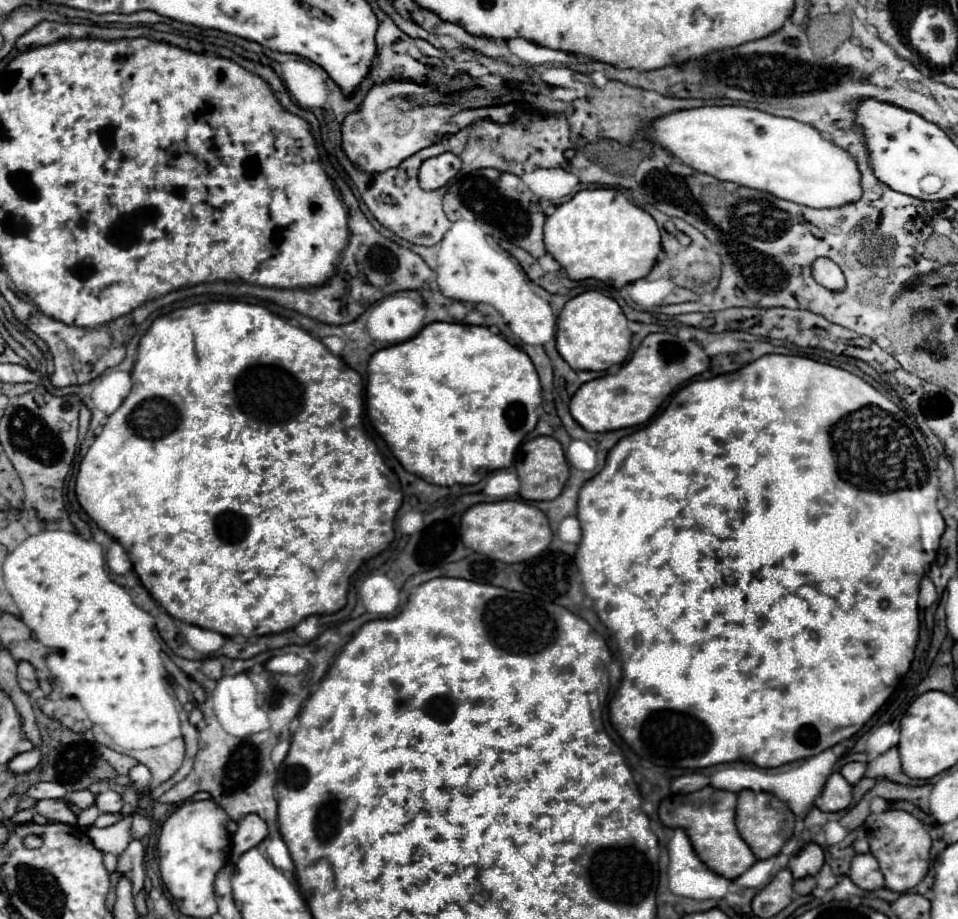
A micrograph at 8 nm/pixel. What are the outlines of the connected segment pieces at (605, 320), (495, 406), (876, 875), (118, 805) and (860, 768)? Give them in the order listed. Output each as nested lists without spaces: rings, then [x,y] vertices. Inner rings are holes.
[[[590,290],[568,300],[558,316],[556,349],[572,370],[608,370],[622,364],[630,352],[632,330],[616,300],[599,290]]]
[[[432,322],[420,334],[416,334],[414,338],[410,338],[402,344],[382,348],[370,358],[370,362],[368,362],[366,402],[368,402],[368,416],[370,416],[372,426],[382,434],[382,438],[390,446],[392,454],[400,460],[400,464],[408,472],[420,476],[422,480],[426,480],[430,484],[440,484],[440,486],[478,484],[490,472],[512,466],[514,454],[516,454],[520,442],[524,440],[524,436],[528,432],[534,430],[534,426],[538,422],[538,412],[540,412],[540,406],[542,406],[542,388],[540,380],[538,380],[538,374],[536,374],[536,368],[534,368],[532,360],[528,358],[528,354],[514,348],[512,344],[508,344],[502,336],[492,334],[486,326],[468,326],[468,324],[454,324],[454,322]]]
[[[872,854],[854,856],[848,870],[848,878],[864,892],[874,892],[884,886],[884,876]]]
[[[104,790],[96,796],[96,806],[100,812],[120,812],[122,810],[122,798],[114,790]]]
[[[850,762],[850,764],[846,764],[846,766],[840,770],[840,774],[842,774],[850,784],[856,784],[860,778],[864,778],[864,772],[866,772],[866,764],[862,764],[862,762]]]

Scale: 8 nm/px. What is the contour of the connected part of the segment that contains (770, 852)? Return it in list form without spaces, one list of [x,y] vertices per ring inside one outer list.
[[[742,790],[738,794],[738,808],[736,808],[736,826],[740,836],[746,840],[750,850],[758,860],[772,858],[780,852],[782,844],[792,838],[794,832],[794,814],[782,800],[778,800],[774,794],[768,792],[752,792],[752,790]]]

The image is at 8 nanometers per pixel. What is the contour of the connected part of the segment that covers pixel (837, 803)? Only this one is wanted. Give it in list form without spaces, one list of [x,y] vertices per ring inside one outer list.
[[[836,772],[828,778],[824,792],[816,798],[814,804],[822,812],[838,812],[838,810],[848,808],[850,800],[852,800],[852,786]]]

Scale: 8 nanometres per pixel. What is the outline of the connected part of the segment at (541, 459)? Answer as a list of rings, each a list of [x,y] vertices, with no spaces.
[[[538,436],[538,438],[524,442],[516,454],[514,466],[520,478],[520,496],[524,500],[532,500],[532,502],[554,500],[562,492],[568,480],[568,462],[564,458],[560,442],[552,436]]]

